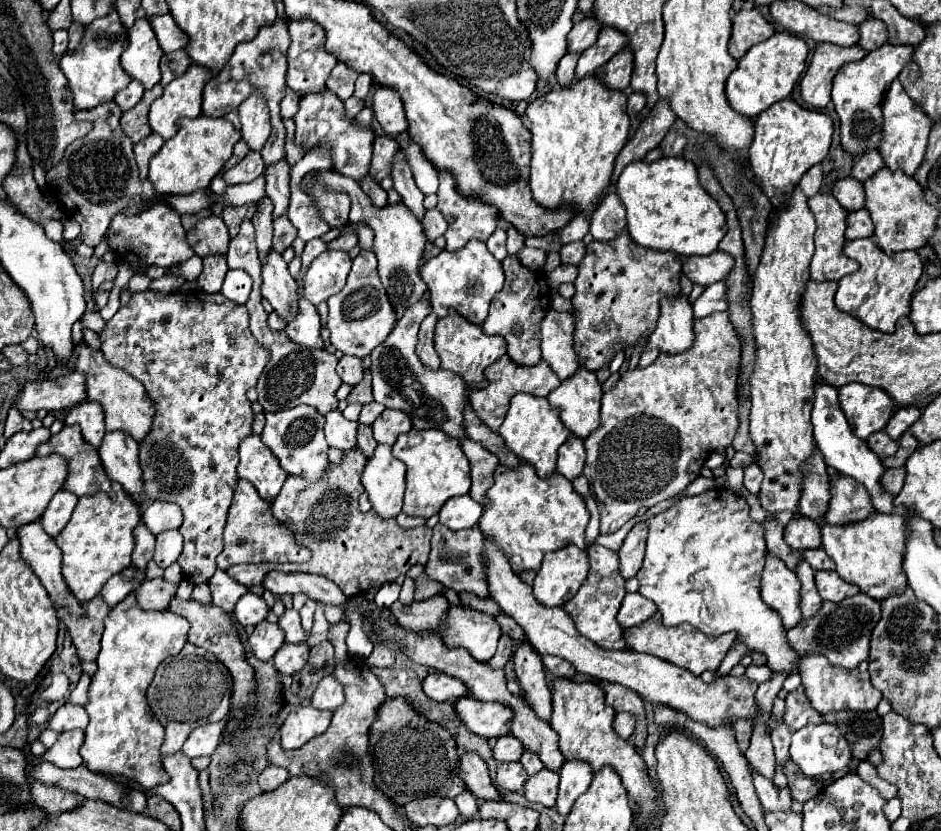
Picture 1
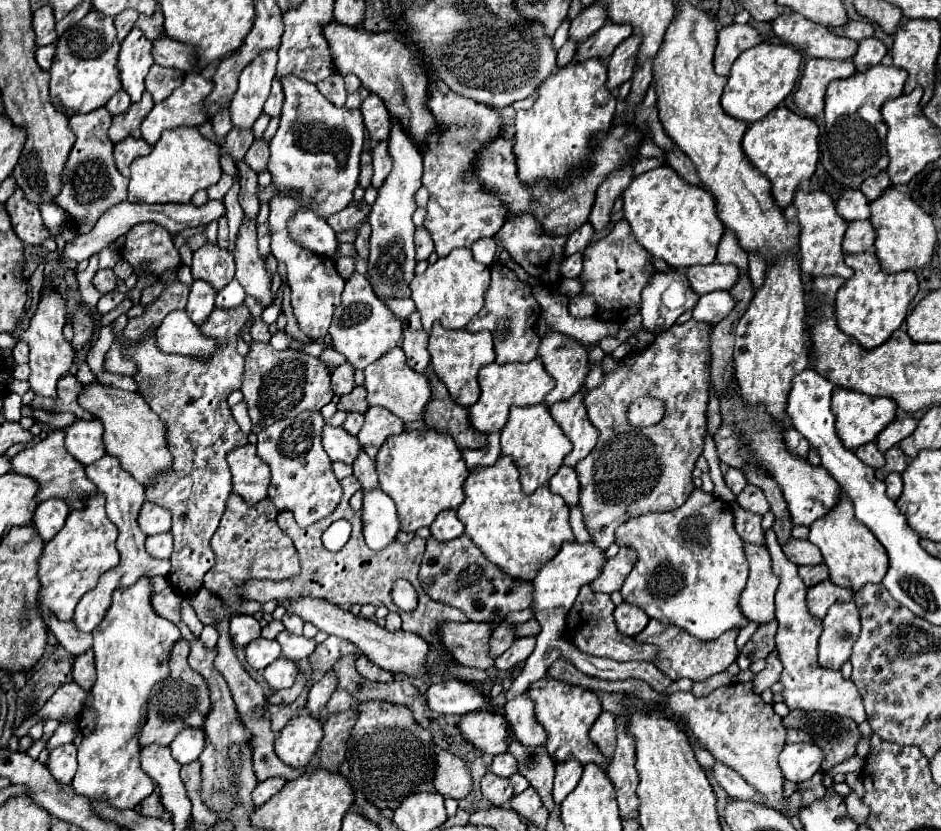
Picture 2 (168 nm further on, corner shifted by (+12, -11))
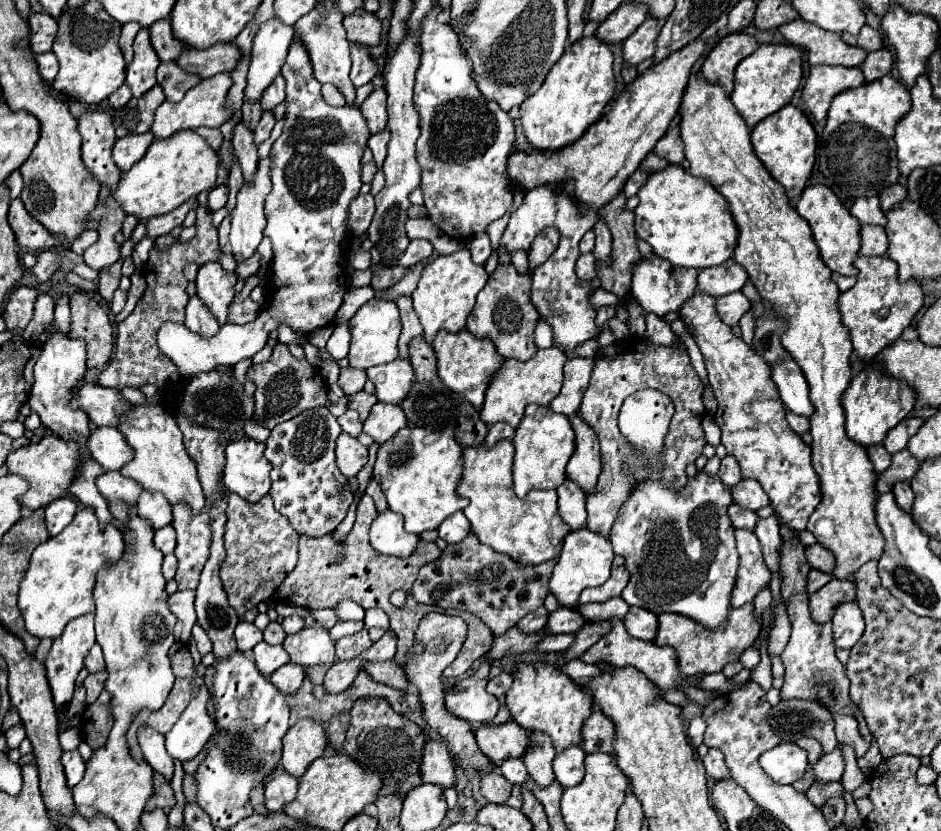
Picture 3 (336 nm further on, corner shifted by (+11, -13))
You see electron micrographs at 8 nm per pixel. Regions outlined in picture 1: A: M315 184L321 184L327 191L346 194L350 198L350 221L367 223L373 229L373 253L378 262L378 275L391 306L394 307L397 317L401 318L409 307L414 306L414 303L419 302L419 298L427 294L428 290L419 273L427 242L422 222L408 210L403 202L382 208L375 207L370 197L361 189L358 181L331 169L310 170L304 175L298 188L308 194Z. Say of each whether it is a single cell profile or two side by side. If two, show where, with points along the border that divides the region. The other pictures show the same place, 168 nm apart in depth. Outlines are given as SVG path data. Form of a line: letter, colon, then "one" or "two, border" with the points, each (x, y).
A: one

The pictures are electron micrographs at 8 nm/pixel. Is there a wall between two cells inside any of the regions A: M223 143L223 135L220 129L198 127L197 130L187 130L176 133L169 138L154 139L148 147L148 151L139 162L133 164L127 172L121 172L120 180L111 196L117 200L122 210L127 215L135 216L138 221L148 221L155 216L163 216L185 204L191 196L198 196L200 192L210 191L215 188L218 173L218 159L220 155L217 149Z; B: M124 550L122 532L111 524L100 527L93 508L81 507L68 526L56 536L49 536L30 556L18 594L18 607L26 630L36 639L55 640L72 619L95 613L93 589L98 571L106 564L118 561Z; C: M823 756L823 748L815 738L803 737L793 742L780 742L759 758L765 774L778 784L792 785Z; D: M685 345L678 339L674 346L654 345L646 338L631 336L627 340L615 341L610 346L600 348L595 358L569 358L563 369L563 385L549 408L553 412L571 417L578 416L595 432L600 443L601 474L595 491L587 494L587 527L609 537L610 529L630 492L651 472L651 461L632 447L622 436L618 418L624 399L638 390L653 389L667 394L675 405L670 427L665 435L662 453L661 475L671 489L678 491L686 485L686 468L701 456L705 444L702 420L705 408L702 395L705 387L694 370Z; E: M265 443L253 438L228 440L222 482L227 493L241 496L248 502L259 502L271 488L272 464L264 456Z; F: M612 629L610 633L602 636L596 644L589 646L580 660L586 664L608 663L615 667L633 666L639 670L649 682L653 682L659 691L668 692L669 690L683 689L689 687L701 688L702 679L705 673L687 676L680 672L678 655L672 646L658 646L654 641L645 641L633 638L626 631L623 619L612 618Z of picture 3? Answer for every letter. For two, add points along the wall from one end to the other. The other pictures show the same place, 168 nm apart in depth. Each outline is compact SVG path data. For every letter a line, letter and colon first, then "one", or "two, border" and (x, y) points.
A: two, border (194, 131), (206, 142), (216, 151)
B: one
C: two, border (795, 744), (806, 753), (809, 767)
D: two, border (593, 358), (589, 383), (575, 414)
E: one
F: one

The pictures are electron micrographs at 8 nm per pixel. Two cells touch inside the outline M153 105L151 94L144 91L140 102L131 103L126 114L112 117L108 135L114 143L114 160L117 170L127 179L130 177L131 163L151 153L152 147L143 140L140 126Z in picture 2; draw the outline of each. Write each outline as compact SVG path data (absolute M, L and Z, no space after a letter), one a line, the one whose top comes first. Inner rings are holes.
M144 91L140 102L131 103L130 110L126 114L112 117L112 123L108 130L110 140L117 144L128 137L141 138L141 123L148 112L153 109L153 105L151 94Z
M128 137L122 142L114 144L114 160L117 170L127 179L130 177L131 163L137 158L147 156L151 153L151 145L147 144L143 138Z

